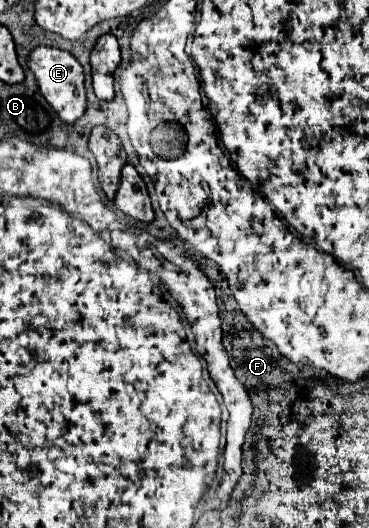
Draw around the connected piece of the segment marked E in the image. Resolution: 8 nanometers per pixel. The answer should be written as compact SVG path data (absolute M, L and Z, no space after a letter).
M37 46L29 54L27 64L29 64L31 72L37 78L41 94L55 108L55 112L59 114L59 118L63 122L75 122L77 118L81 118L85 114L87 98L85 98L85 86L83 86L83 68L75 60L75 56L71 56L67 50L49 48L49 46Z

